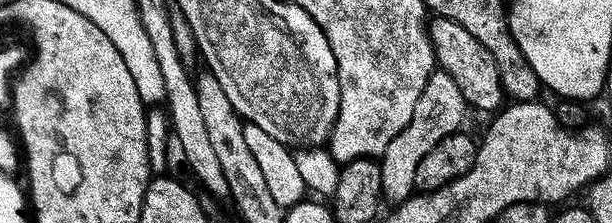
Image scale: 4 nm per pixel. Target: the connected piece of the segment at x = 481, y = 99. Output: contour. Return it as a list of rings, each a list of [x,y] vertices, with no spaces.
[[[433,16],[428,21],[428,37],[432,40],[432,50],[436,52],[436,65],[458,83],[458,91],[462,91],[465,102],[487,115],[495,114],[505,104],[506,94],[494,55],[490,55],[490,51],[466,31],[466,27],[445,17]]]

